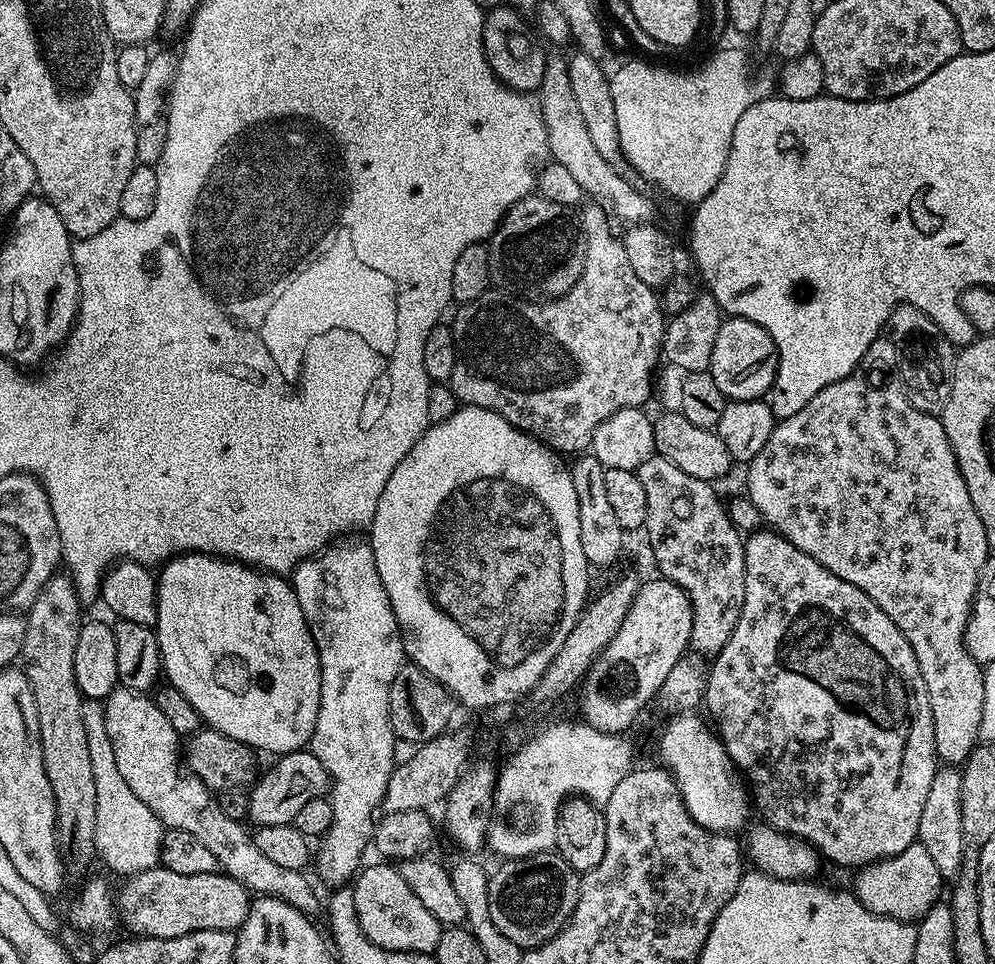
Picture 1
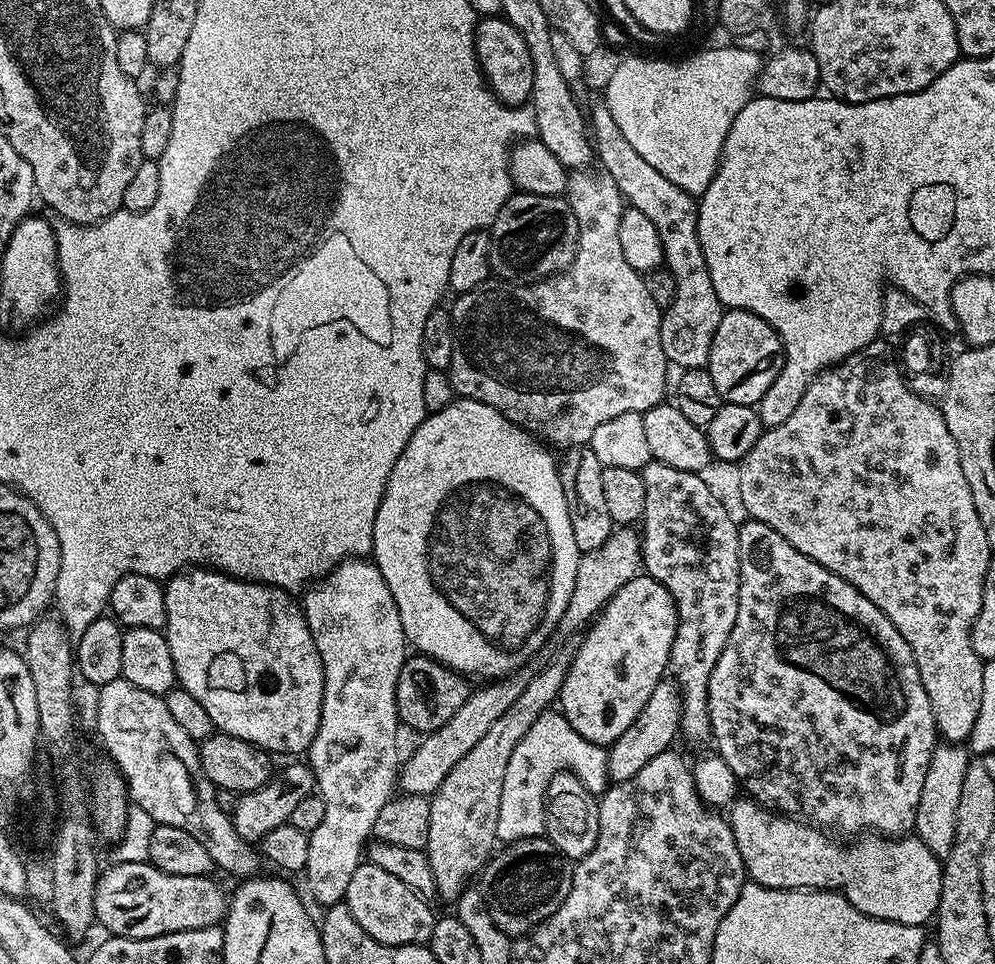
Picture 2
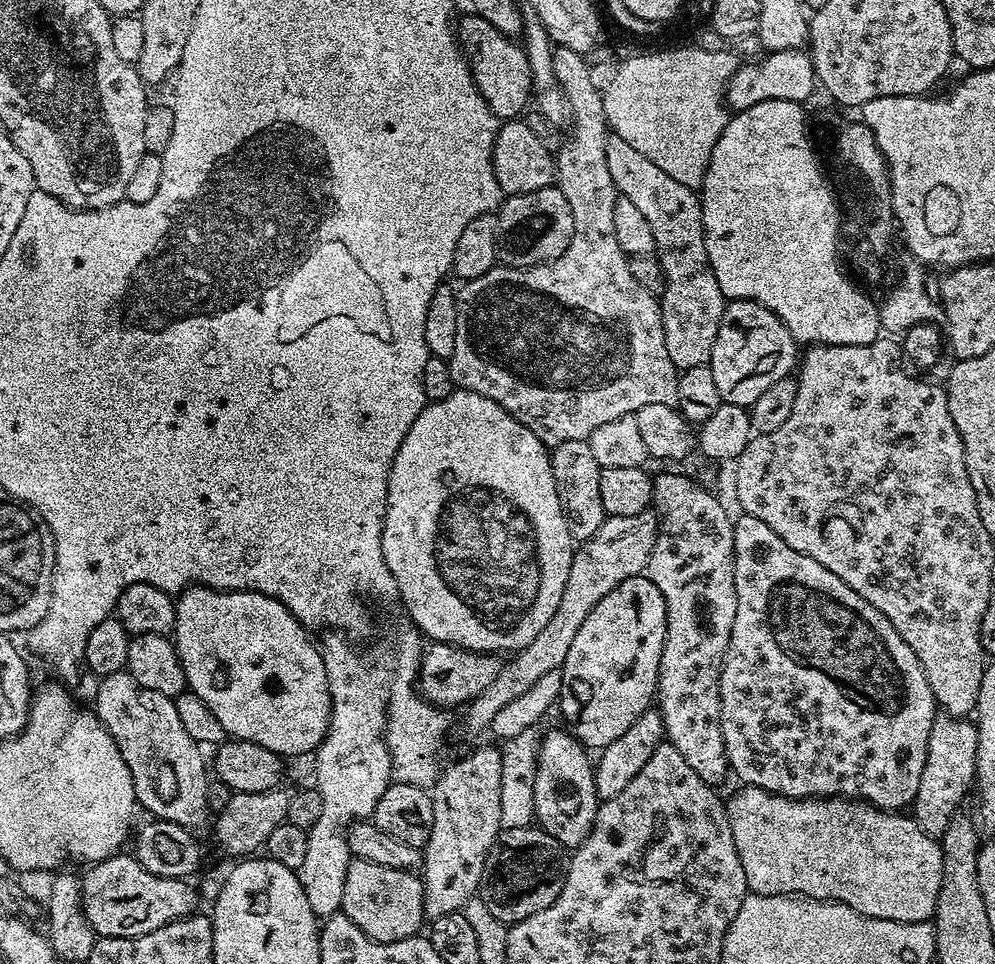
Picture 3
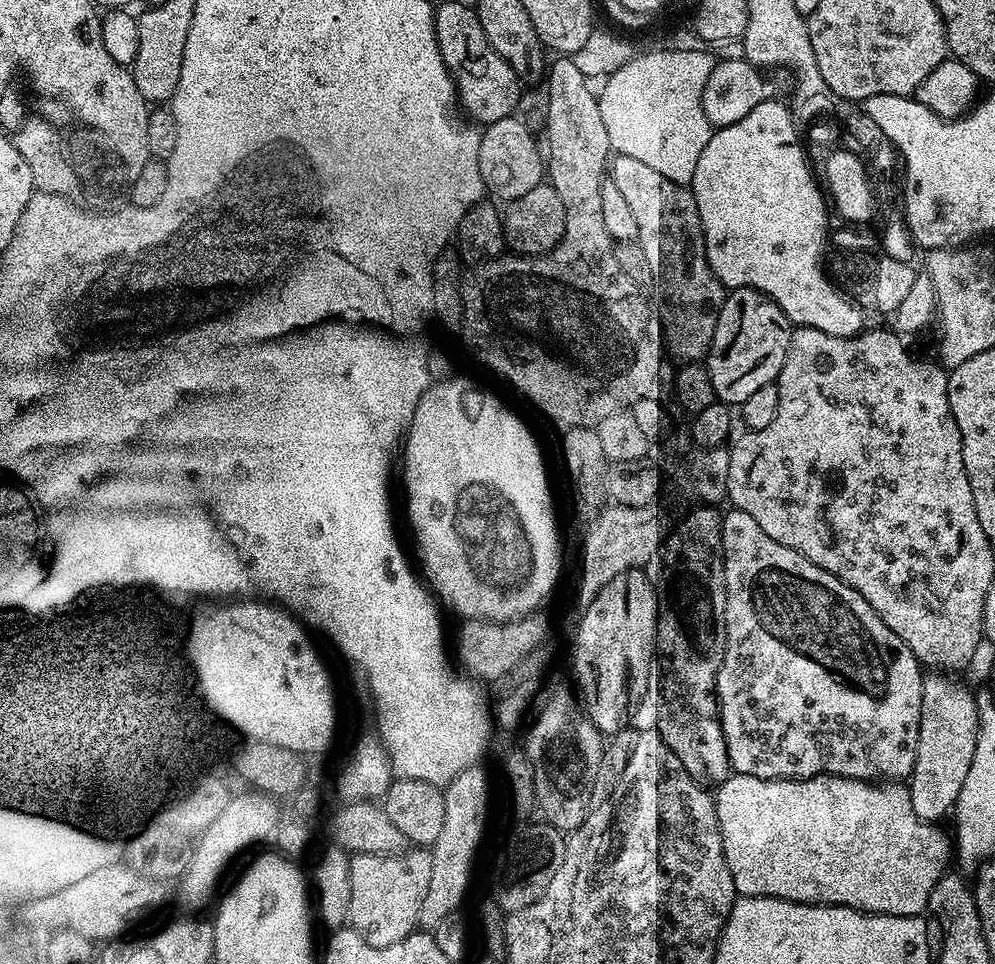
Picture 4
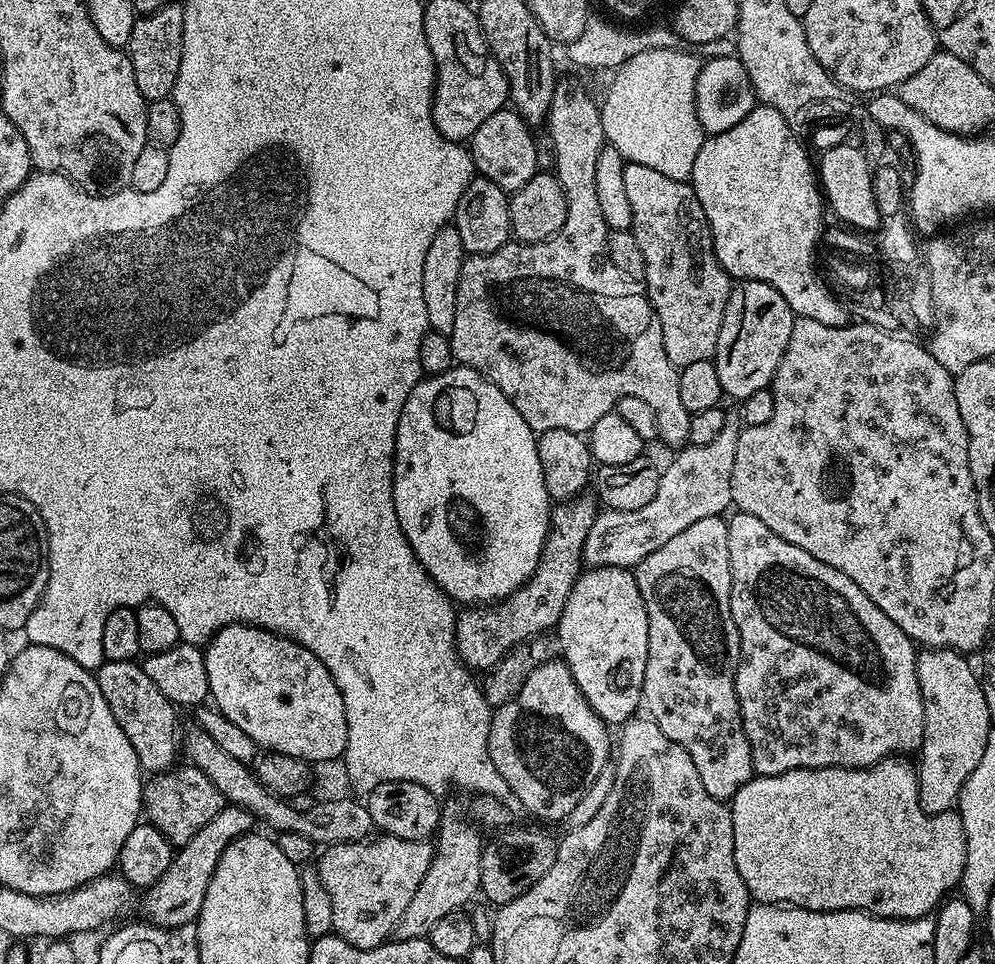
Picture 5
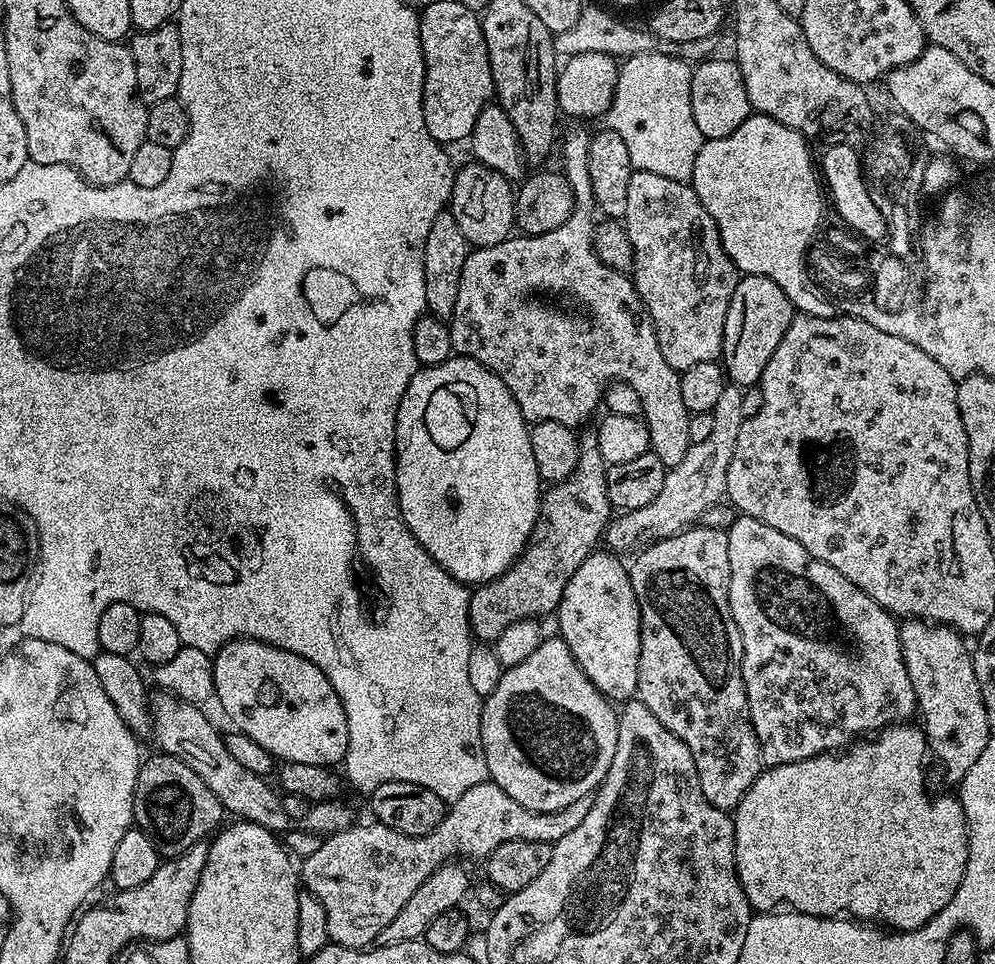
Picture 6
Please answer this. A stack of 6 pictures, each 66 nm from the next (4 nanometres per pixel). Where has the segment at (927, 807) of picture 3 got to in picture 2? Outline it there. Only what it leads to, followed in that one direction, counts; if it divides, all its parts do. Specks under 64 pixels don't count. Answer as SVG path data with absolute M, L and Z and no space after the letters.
M956 742L937 743L926 770L926 782L922 782L922 795L916 807L914 835L935 856L948 857L954 846L954 834L958 826L958 801L962 795L962 782L966 778L966 766L970 759L967 747Z

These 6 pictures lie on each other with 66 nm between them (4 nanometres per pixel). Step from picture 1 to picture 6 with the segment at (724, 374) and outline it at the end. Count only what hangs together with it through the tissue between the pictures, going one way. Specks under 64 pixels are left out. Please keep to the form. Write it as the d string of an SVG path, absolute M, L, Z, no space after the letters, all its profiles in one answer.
M741 275L734 298L730 298L730 310L726 310L724 327L722 367L731 383L739 384L745 390L751 389L751 384L752 387L759 385L766 362L770 362L774 350L778 350L778 342L782 342L782 334L786 334L793 315L790 298L782 294L778 282L761 276Z

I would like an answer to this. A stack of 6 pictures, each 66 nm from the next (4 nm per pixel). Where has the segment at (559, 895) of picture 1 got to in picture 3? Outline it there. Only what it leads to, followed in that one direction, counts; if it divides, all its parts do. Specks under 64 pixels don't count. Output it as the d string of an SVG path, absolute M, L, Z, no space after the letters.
M539 826L527 828L504 828L497 836L492 849L488 851L486 866L482 870L478 896L486 904L486 909L507 926L522 922L522 918L530 918L530 914L538 914L538 910L546 910L564 885L566 871L566 852L560 843L550 834L546 834Z

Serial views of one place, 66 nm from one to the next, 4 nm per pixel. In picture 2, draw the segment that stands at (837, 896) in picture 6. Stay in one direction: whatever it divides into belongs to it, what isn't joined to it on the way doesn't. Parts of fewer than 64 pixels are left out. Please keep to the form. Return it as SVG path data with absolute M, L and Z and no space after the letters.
M752 798L733 800L726 819L734 830L734 842L738 842L738 854L742 854L751 883L767 888L839 892L854 910L899 924L924 926L936 915L942 894L942 860L915 835L889 838L864 834L853 839L853 844L835 844L825 829L761 806Z

